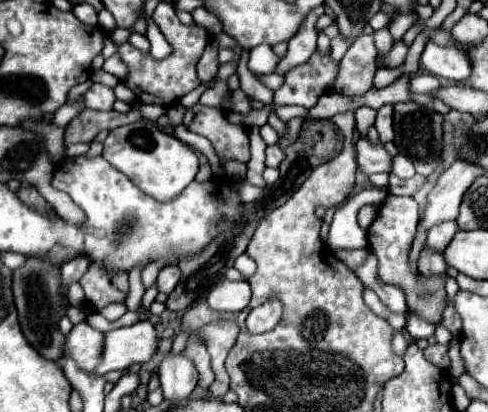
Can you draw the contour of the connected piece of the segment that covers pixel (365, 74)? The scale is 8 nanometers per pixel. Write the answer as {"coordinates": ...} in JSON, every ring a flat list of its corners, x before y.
{"coordinates":[[373,33,359,35,339,63,335,93,349,97,363,95,373,85,373,75,377,71,375,57,377,57,377,49,373,41]]}

